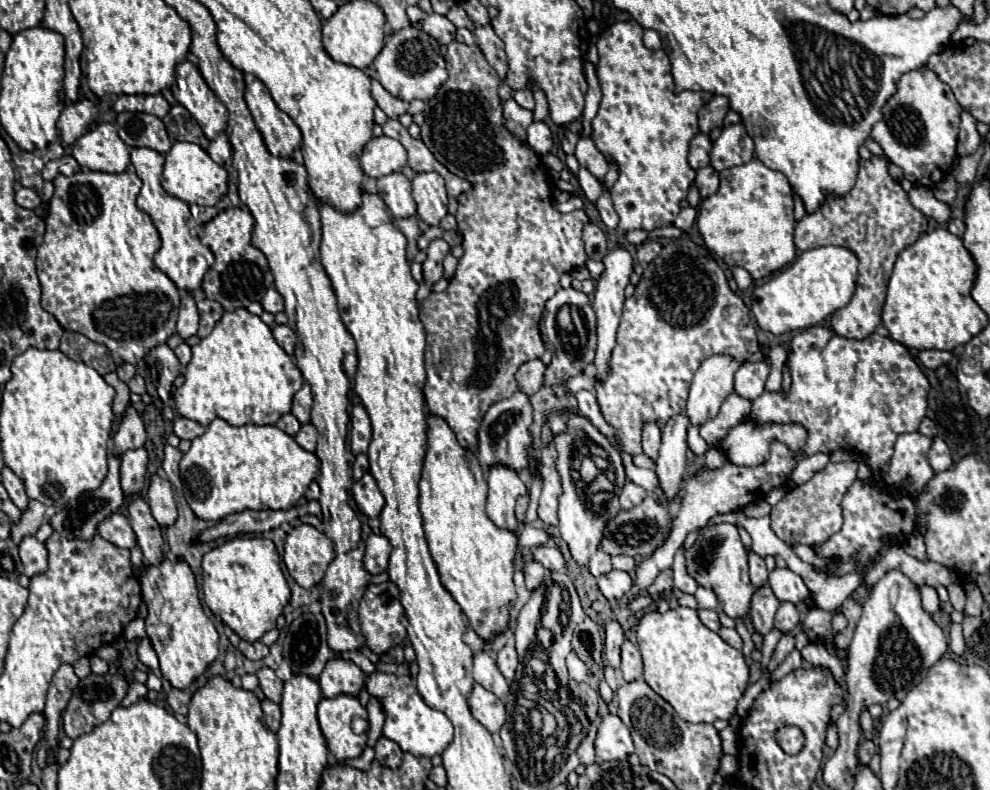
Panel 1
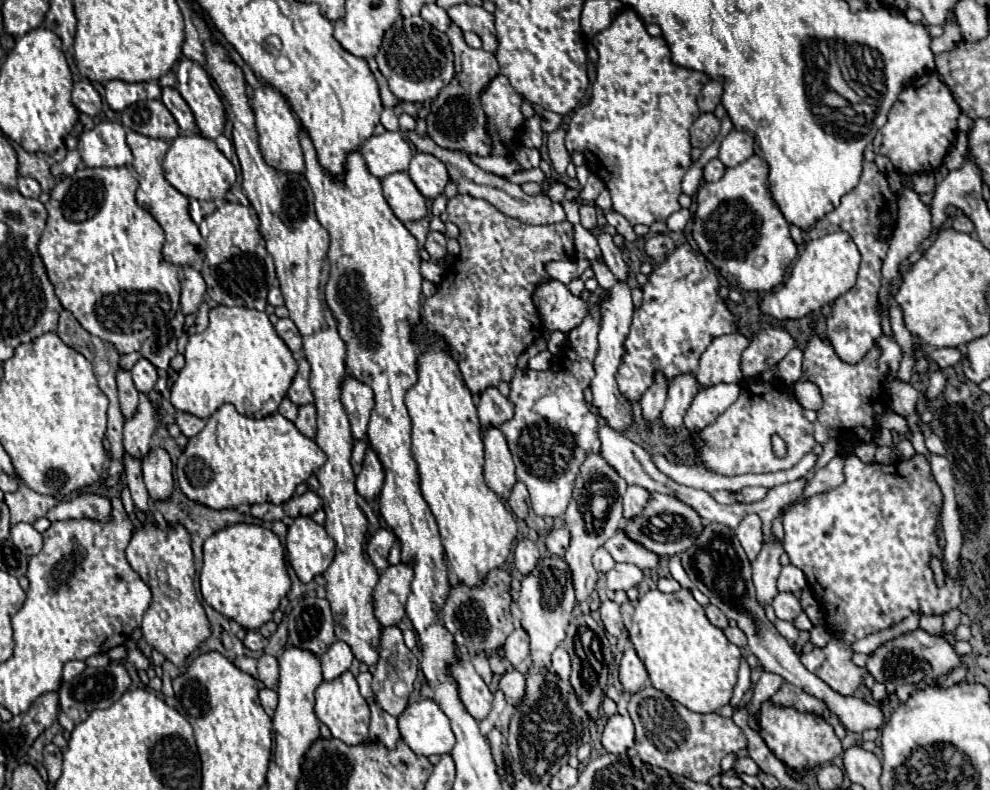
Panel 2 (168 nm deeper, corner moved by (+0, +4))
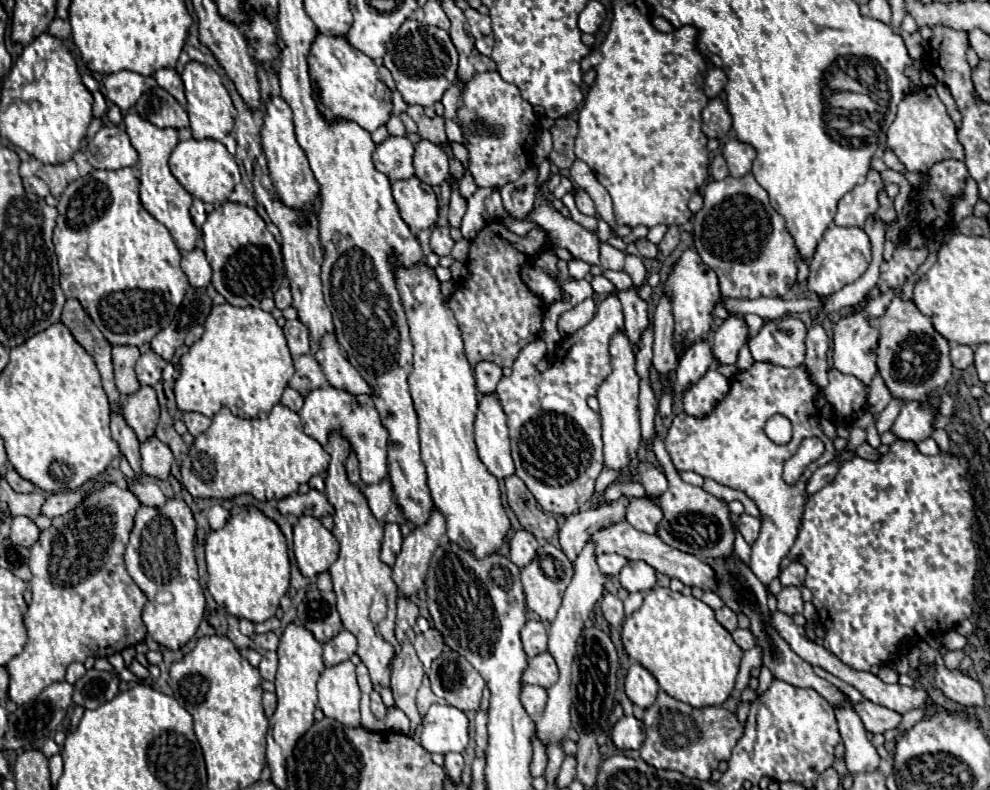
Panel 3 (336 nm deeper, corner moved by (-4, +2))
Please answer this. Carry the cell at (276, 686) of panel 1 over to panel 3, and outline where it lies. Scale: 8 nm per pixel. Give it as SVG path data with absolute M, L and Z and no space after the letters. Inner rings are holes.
M264 652L264 654L262 654L262 660L260 660L260 664L258 664L260 676L262 676L264 680L274 680L276 668L278 668L278 656L276 656L276 652Z

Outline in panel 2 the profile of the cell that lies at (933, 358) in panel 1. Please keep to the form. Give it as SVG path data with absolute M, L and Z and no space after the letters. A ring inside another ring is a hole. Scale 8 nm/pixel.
M936 348L936 350L932 350L930 354L928 354L928 358L932 360L932 362L936 362L942 370L944 368L948 368L948 366L954 366L956 362L960 362L960 350L958 348Z

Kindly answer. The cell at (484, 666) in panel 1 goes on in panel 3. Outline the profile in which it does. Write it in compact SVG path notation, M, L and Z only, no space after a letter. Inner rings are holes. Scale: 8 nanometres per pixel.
M524 684L522 686L522 704L526 708L526 712L536 720L540 718L540 714L544 712L544 702L546 702L546 690L542 686L532 686L532 684Z

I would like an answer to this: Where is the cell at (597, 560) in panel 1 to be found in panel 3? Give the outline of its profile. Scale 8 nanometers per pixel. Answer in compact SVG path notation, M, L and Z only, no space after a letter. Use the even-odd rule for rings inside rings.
M602 554L602 556L598 556L600 572L606 574L606 576L616 576L626 562L628 560L624 556L620 556L620 554Z

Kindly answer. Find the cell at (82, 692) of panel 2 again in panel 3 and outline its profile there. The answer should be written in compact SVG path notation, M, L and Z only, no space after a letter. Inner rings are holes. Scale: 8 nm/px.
M92 668L74 684L74 704L96 708L118 694L118 684L120 678L116 674Z

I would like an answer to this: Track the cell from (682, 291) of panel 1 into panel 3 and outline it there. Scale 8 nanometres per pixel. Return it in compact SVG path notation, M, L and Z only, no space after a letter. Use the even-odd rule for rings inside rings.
M684 250L674 270L668 274L668 280L662 284L662 290L664 294L672 294L672 312L676 318L676 352L680 356L686 346L692 346L692 342L704 340L710 332L710 326L712 326L710 312L716 300L720 298L718 278L712 268L704 266L696 250Z

